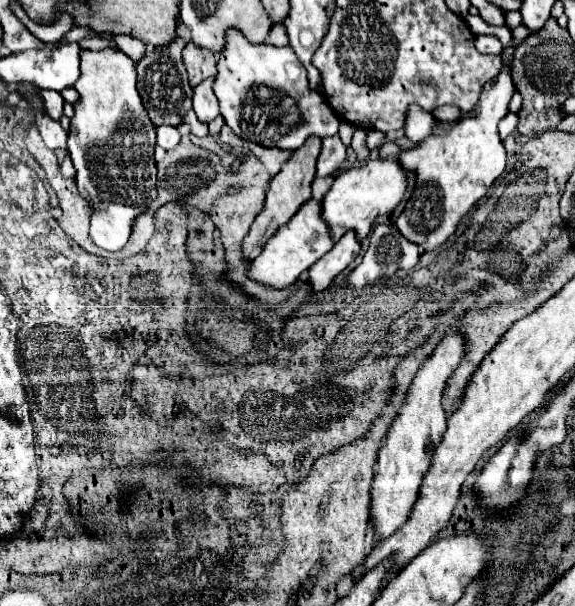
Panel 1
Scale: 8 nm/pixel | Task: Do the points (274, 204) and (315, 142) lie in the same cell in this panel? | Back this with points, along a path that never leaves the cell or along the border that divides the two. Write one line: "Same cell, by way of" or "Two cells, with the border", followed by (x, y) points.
Same cell, by way of (289, 172)

